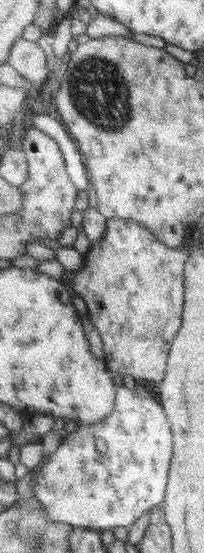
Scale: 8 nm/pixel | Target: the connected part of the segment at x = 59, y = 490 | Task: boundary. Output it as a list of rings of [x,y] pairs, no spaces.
[[[123,385],[117,389],[117,406],[104,422],[82,424],[76,432],[64,433],[60,448],[46,456],[40,471],[36,468],[35,496],[45,504],[51,518],[58,522],[102,530],[118,526],[129,529],[136,520],[152,513],[167,500],[175,457],[175,436],[169,414],[154,387],[139,387],[134,391]]]

